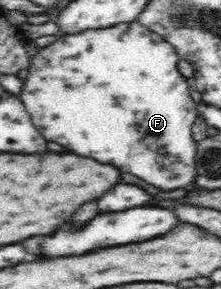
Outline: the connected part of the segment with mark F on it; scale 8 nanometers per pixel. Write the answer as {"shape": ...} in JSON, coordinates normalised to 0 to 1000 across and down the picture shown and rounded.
{"shape":[[[611,73],[348,121],[262,121],[249,145],[181,170],[140,197],[131,260],[86,339],[213,488],[249,488],[367,543],[529,571],[548,592],[611,592],[611,612],[729,661],[828,654],[846,675],[910,668],[887,637],[896,491],[864,460],[891,408],[887,363],[855,329],[846,273],[801,246],[810,190],[783,156]]]}

